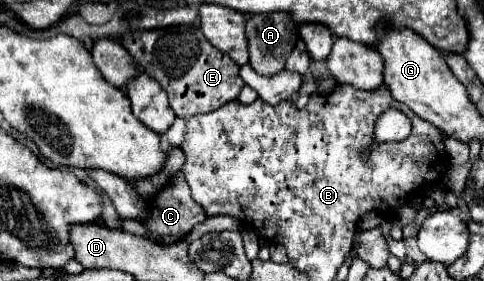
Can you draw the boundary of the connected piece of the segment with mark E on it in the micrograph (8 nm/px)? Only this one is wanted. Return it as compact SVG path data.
M179 24L157 30L143 30L141 38L131 32L121 38L121 44L127 48L133 60L141 64L145 72L149 72L149 76L159 80L159 84L169 94L171 108L185 120L195 114L207 114L215 108L221 108L225 102L235 100L243 88L237 64L213 48L197 26Z

